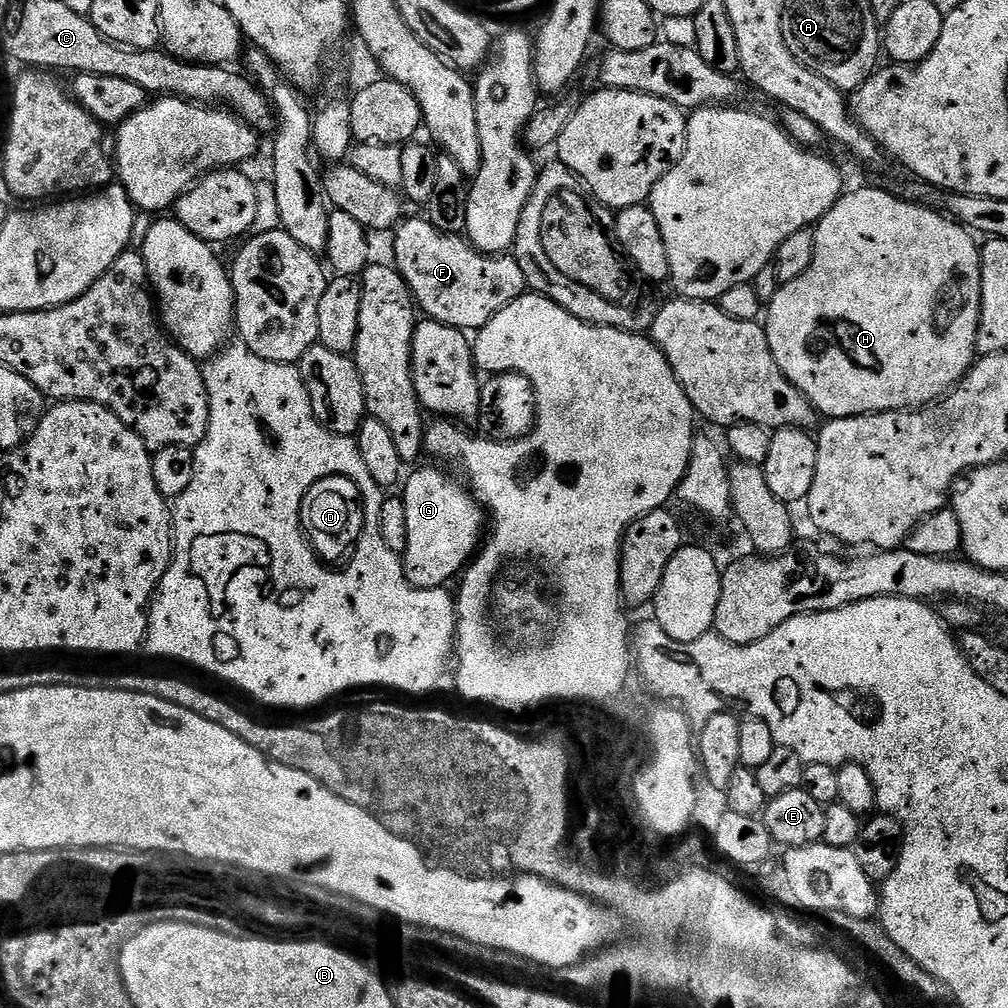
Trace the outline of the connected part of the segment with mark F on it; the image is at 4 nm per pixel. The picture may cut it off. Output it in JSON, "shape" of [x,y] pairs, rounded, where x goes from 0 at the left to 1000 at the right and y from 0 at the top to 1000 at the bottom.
{"shape":[[[424,216],[398,217],[391,233],[388,255],[391,265],[404,280],[409,297],[424,316],[457,327],[474,327],[494,308],[521,293],[518,264],[514,264],[511,253],[478,251],[459,233],[435,229]]]}

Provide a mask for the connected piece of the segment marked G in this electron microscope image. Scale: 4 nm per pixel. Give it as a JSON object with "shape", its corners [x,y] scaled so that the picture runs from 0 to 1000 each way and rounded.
{"shape":[[[414,463],[412,465],[414,468],[409,473],[406,471],[399,480],[399,485],[401,484],[399,495],[403,502],[403,538],[405,539],[405,545],[399,549],[401,568],[411,583],[438,583],[445,578],[443,575],[451,576],[467,560],[468,553],[472,551],[482,528],[482,508],[467,487],[455,475],[447,476],[443,472],[445,471],[443,467],[436,463],[433,463],[434,465],[416,464]]]}

